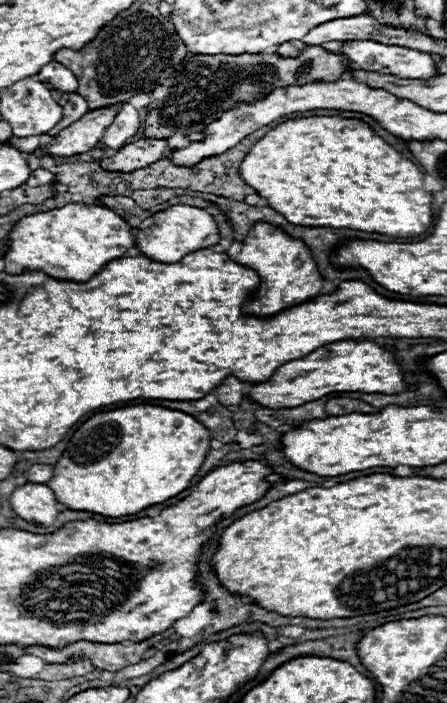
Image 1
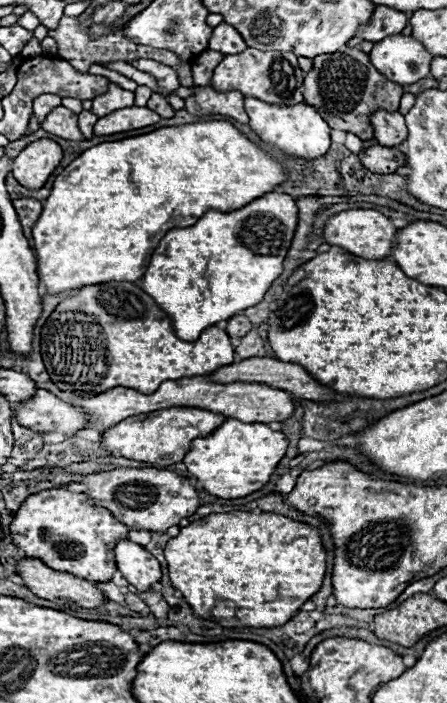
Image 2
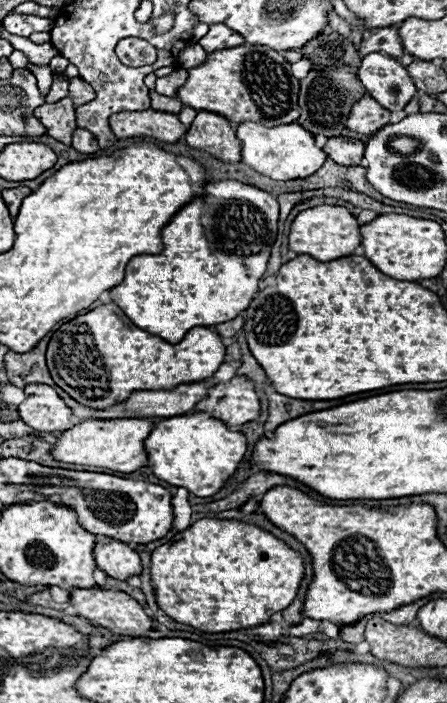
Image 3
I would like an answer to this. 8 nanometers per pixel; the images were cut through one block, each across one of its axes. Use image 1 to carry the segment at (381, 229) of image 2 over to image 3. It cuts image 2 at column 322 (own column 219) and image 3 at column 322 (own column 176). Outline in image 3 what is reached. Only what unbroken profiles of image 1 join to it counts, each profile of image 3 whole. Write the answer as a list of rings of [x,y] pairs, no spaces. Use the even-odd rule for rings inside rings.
[[[326,204],[300,212],[290,226],[288,240],[290,240],[290,250],[298,254],[310,254],[322,262],[350,256],[362,244],[360,224],[350,214],[350,210],[346,210],[344,206],[326,206]]]

